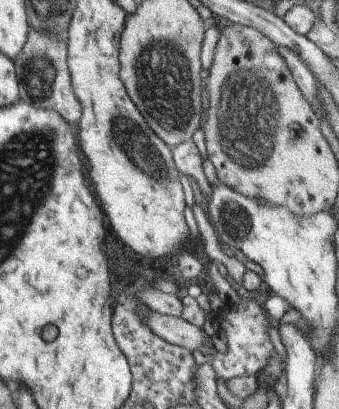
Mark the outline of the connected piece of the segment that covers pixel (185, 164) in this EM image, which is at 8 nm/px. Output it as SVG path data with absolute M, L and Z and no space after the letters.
M191 140L179 143L170 150L175 168L179 173L193 177L196 180L200 193L204 198L203 202L206 204L207 199L210 197L211 189L203 172L203 165L200 156L198 156L198 150L196 150Z

